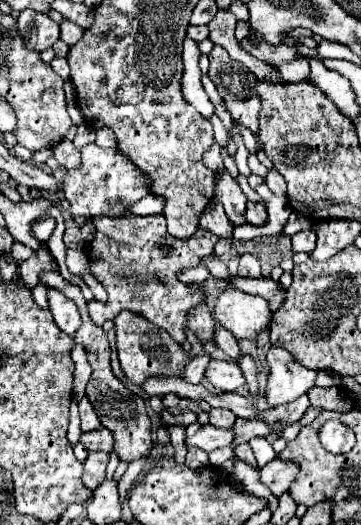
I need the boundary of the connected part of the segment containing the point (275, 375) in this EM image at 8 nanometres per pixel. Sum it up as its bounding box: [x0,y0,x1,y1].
[265,347,315,407]

